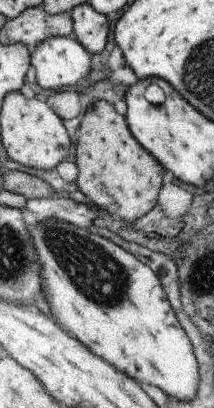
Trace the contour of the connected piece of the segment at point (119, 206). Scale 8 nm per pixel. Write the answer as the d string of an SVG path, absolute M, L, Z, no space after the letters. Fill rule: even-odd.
M101 99L86 110L79 126L75 146L76 179L79 190L95 202L95 208L107 210L109 216L131 224L145 216L158 202L165 168L145 152L131 134L126 117L119 114L109 101Z

